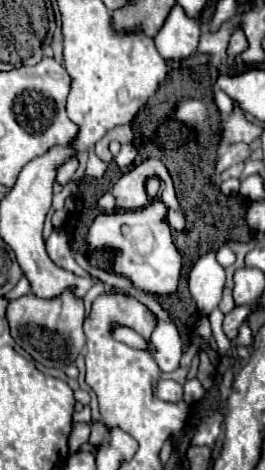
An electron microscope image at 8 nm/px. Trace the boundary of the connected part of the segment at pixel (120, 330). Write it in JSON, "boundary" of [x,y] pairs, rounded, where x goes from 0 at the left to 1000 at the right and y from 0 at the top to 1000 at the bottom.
{"boundary":[[[426,687],[426,691],[419,691],[419,713],[426,713],[442,726],[457,726],[457,730],[502,738],[502,743],[585,747],[577,730],[555,726],[555,721],[540,721],[540,717],[532,717],[517,704],[502,704],[494,696],[472,696],[472,691],[442,691],[442,687]]]}

